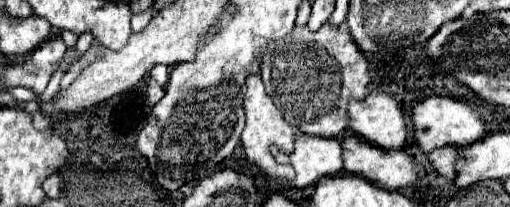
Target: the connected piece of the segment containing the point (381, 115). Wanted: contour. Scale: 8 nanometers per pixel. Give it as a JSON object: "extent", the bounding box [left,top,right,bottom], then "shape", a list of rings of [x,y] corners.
{"extent":[349,91,407,149],"shape":[[[371,91],[363,101],[351,101],[349,129],[383,149],[401,149],[407,139],[407,117],[401,105],[381,91]]]}

